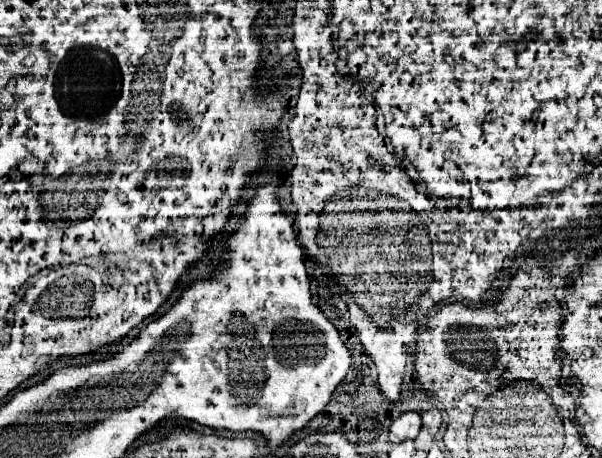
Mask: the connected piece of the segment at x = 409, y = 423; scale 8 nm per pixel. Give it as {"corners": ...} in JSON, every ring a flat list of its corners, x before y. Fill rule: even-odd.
{"corners":[[417,412,401,414,389,428,389,440,391,442,403,442,403,440,415,440,421,430,421,416]]}

